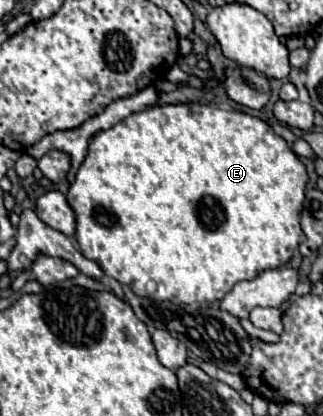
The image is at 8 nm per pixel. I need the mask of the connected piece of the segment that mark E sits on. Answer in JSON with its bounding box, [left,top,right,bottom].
[68,104,306,304]

